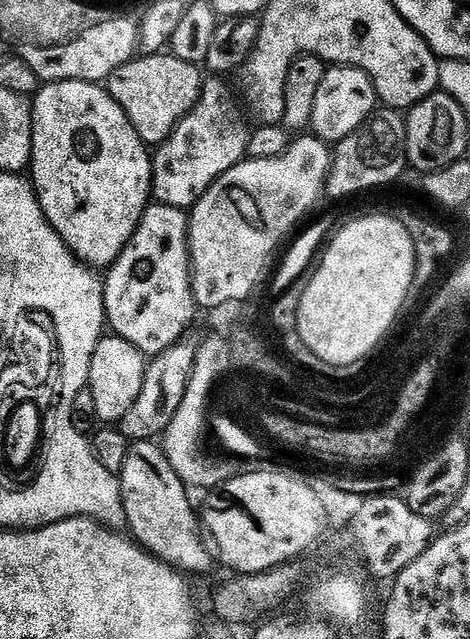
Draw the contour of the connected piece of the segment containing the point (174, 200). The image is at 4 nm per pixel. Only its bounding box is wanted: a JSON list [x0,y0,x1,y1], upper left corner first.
[151,80,249,211]

